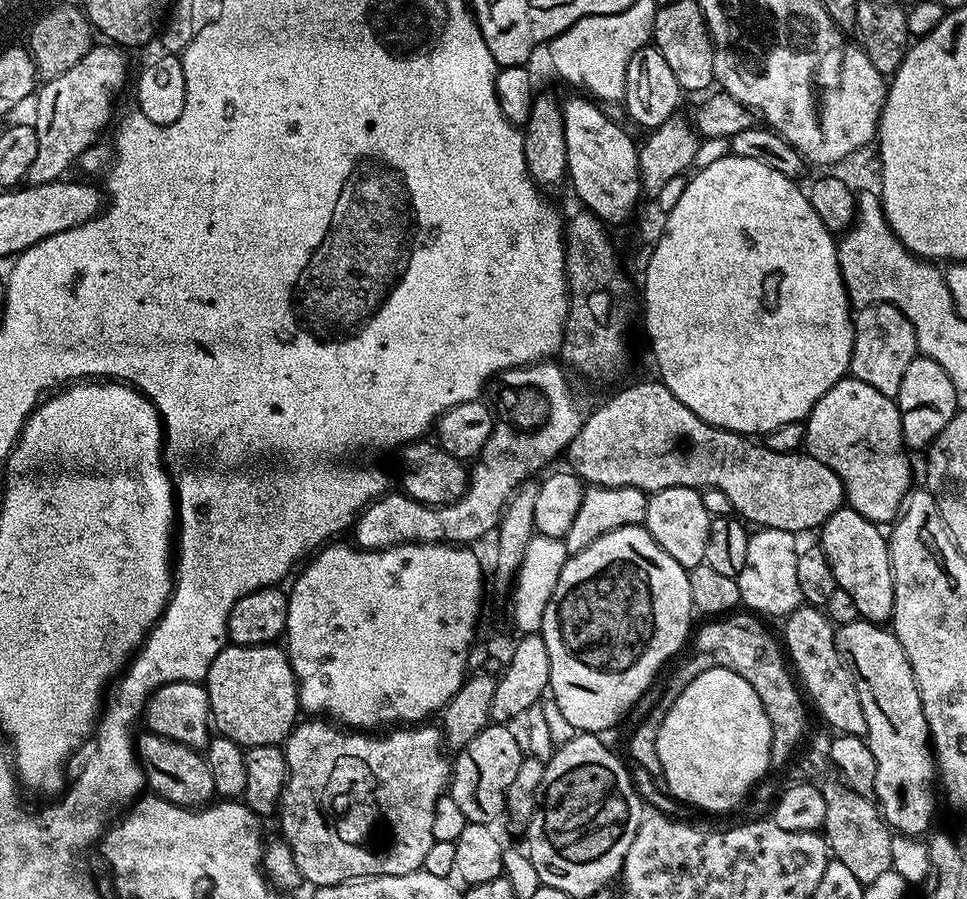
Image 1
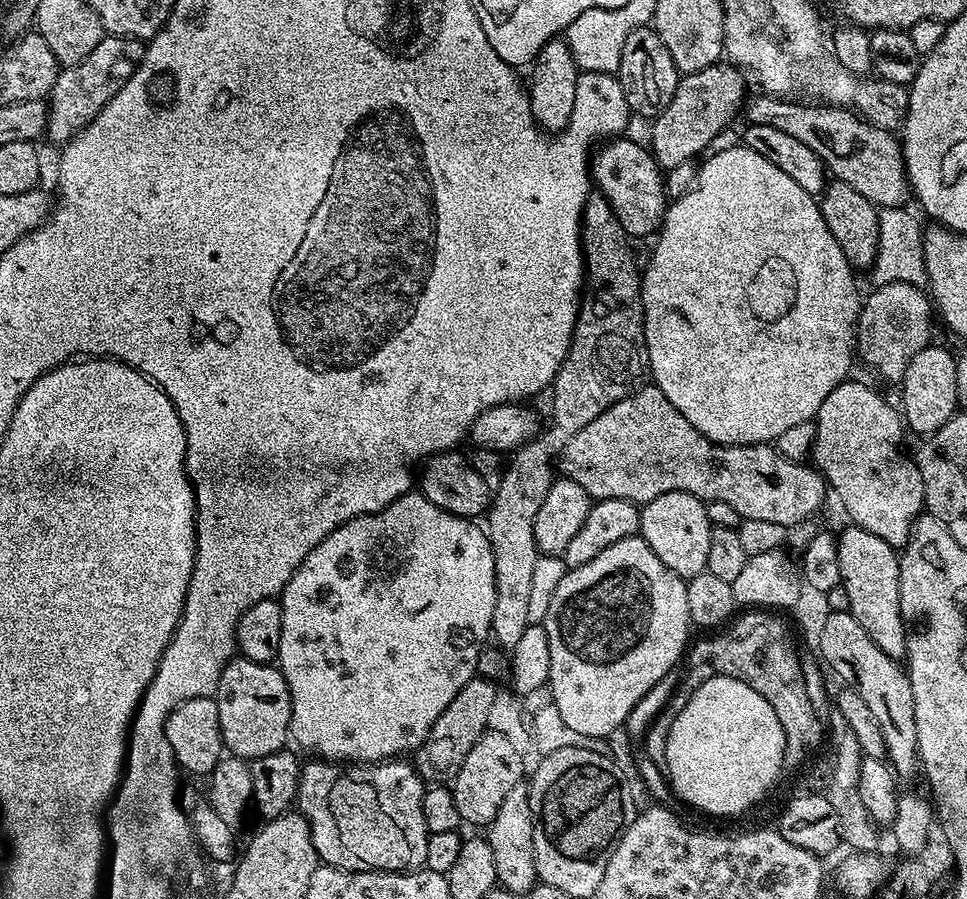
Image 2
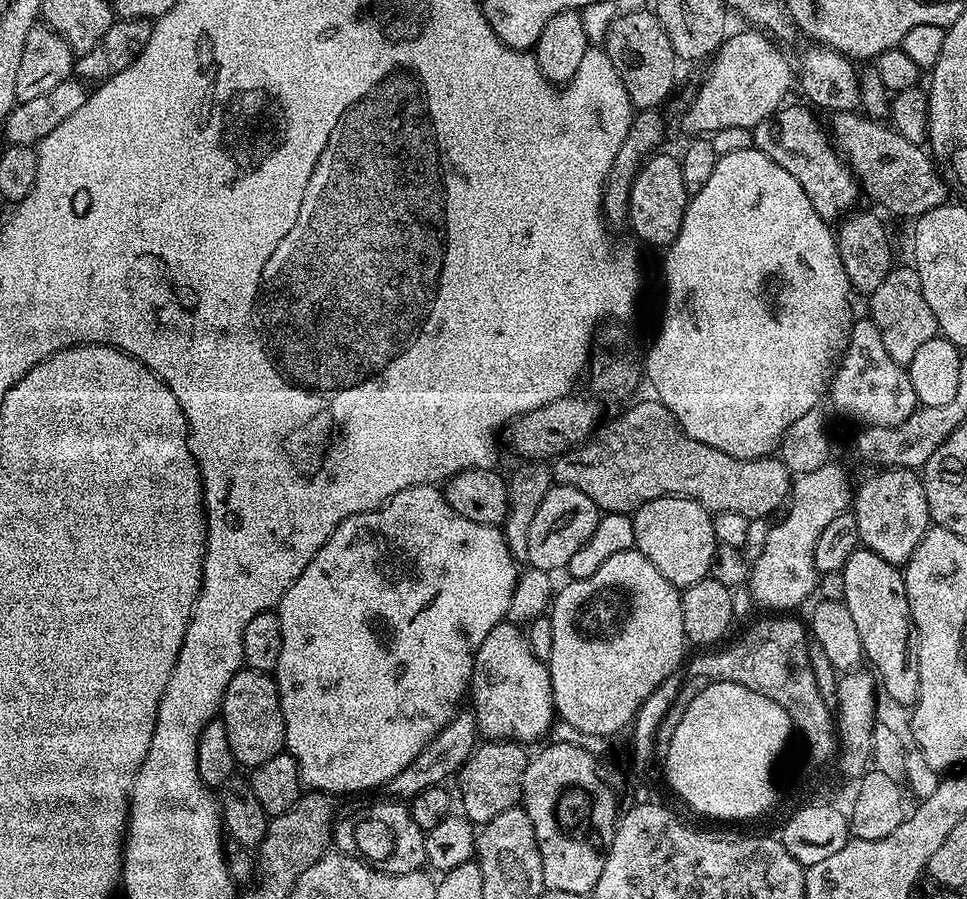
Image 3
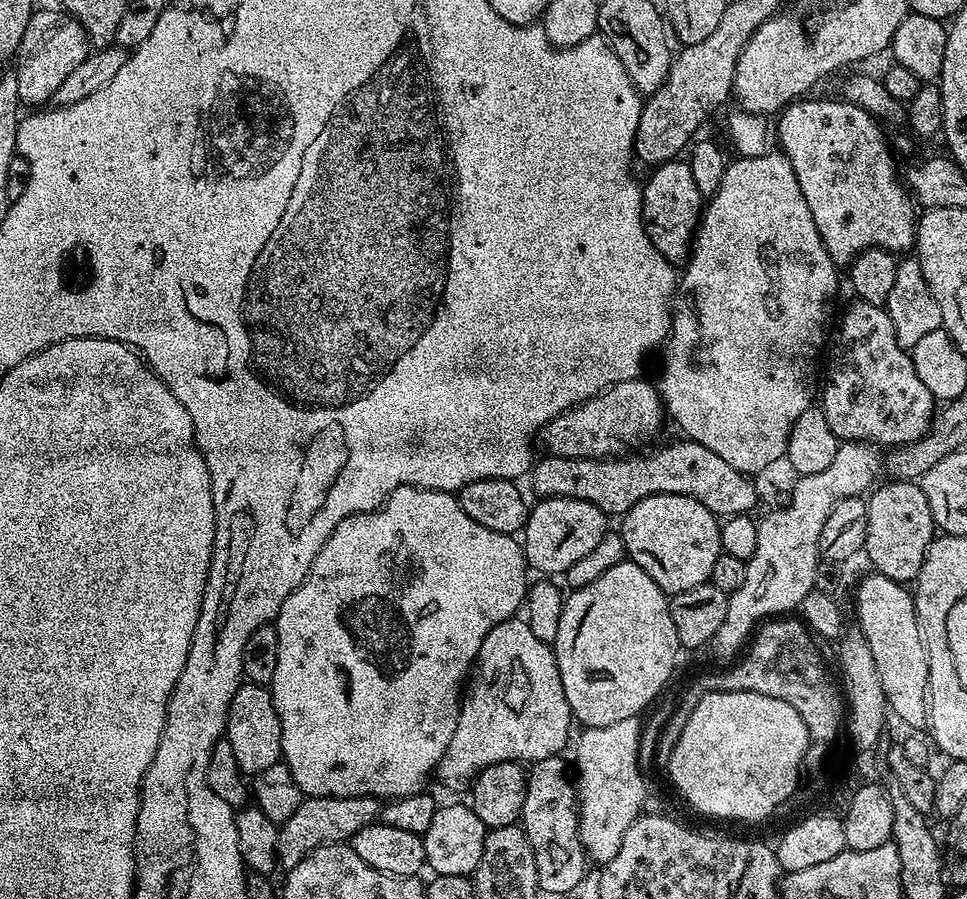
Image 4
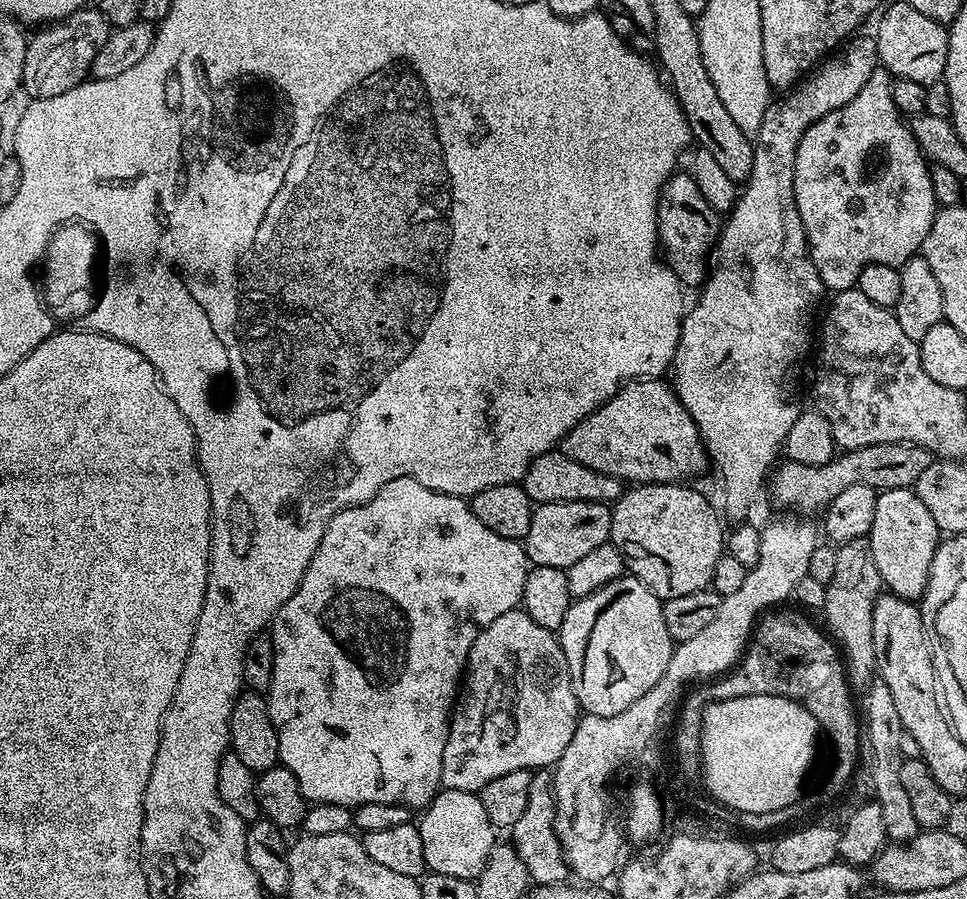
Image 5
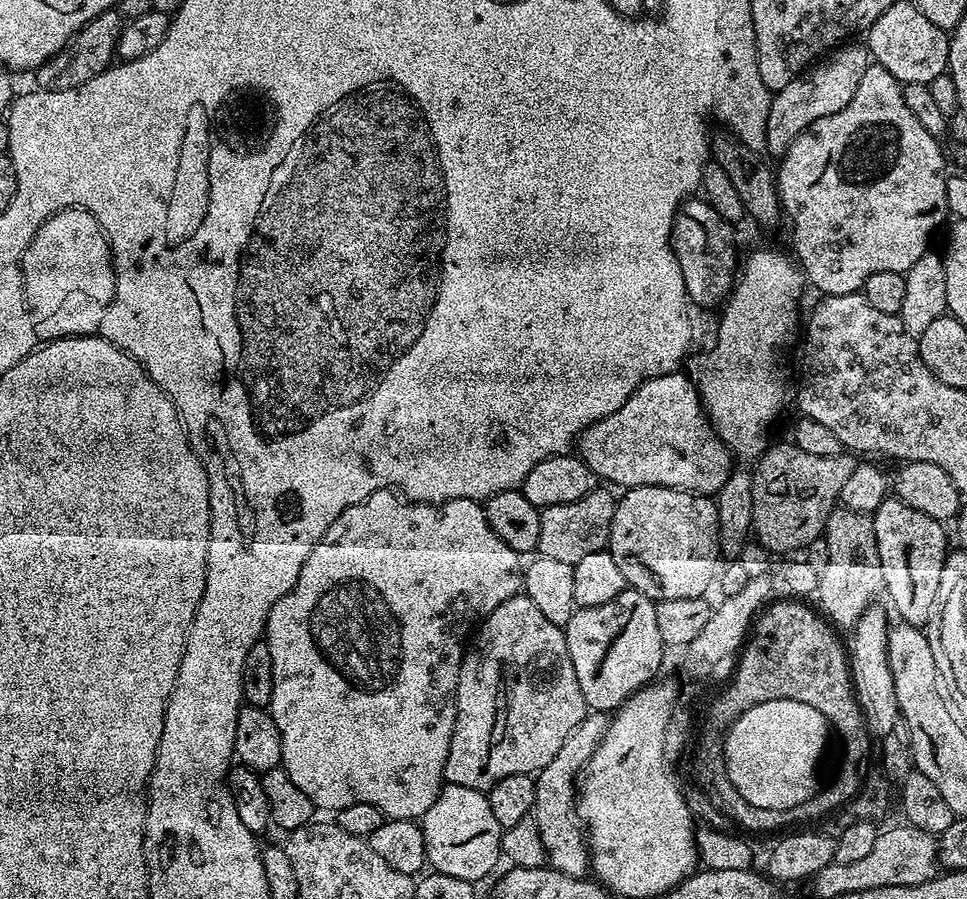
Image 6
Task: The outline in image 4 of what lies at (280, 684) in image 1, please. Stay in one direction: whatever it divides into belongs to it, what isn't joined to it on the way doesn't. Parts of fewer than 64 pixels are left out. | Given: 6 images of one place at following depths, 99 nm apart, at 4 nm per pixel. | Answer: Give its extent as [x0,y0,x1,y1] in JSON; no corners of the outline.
[224,683,282,777]

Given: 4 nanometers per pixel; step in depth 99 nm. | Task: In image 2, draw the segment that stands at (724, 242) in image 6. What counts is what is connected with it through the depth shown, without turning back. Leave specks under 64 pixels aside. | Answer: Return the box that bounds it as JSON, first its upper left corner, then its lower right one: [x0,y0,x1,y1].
[590,138,670,238]

